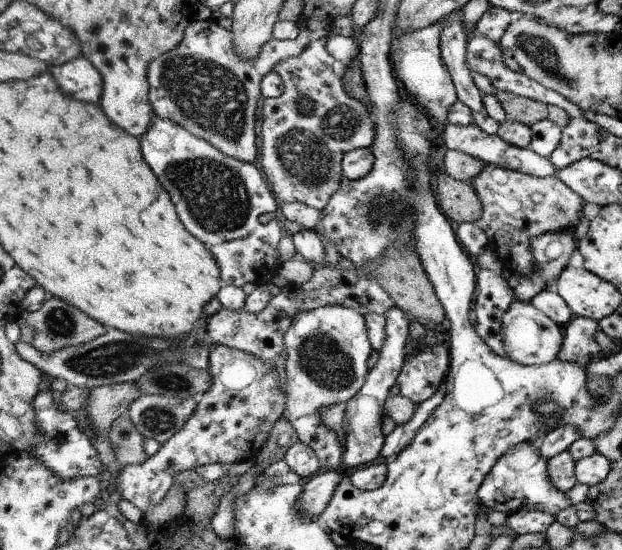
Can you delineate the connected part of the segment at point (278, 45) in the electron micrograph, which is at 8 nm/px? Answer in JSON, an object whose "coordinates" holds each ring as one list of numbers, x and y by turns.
{"coordinates":[[214,18,193,21,181,44,158,56,150,65,151,101,155,116,178,123,190,134,206,139,240,162,254,162,258,154,254,114,260,100,260,82,278,62,298,56,312,38,320,39,329,32,322,20,311,23,301,20,298,25,298,38,272,38,262,46,262,52,254,60,242,60,234,50,232,32,216,26]]}

